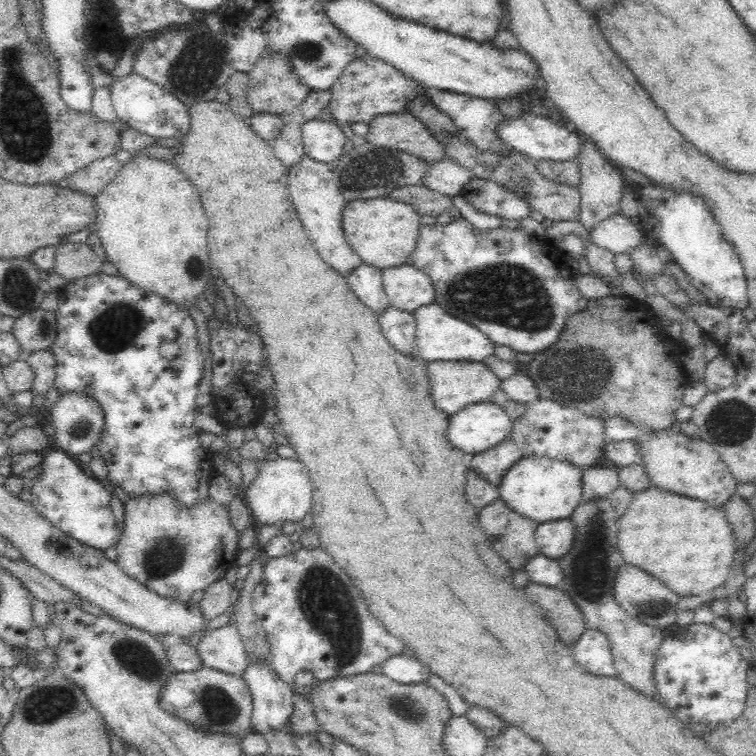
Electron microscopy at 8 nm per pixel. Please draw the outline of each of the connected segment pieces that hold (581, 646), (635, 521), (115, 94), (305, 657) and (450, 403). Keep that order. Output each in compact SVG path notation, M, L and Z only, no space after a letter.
M586 628L570 648L572 648L576 662L584 668L584 671L597 677L615 676L610 643L604 633Z
M650 486L633 493L632 501L619 520L618 546L623 562L652 574L678 596L696 596L723 586L731 573L737 548L736 539L722 509L710 507L695 498Z
M131 72L108 85L112 106L121 122L138 132L156 138L180 137L190 130L188 106L142 75Z
M301 548L290 554L265 558L262 576L251 594L251 605L260 621L268 643L270 662L280 680L291 687L294 676L301 670L308 670L314 680L325 681L331 678L364 674L376 671L376 666L392 656L404 654L406 646L402 640L394 638L366 608L358 588L348 578L348 574L330 558L328 552L316 548Z
M430 362L427 364L426 375L434 404L449 416L465 406L488 402L499 390L500 384L500 379L480 362Z

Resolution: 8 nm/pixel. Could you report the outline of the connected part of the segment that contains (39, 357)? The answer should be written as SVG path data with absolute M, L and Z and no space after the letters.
M51 349L39 351L36 354L30 354L30 356L23 355L22 359L34 372L34 382L30 387L30 391L34 396L45 396L55 382L56 360L52 355Z

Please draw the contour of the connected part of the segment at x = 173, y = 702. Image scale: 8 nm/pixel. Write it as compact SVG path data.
M202 667L192 672L174 671L160 692L159 706L165 712L188 722L207 736L250 732L253 728L253 699L244 679L238 674L228 674L212 667Z

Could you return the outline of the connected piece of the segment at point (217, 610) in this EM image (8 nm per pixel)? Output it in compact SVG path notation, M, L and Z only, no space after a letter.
M222 578L210 583L210 586L204 589L204 595L198 607L204 619L210 621L221 614L226 614L232 608L235 598L236 592L233 585Z

